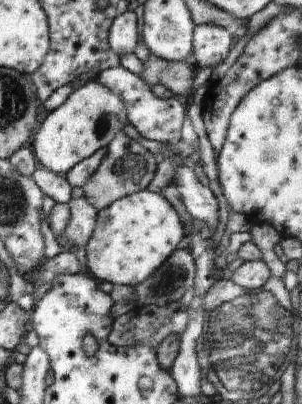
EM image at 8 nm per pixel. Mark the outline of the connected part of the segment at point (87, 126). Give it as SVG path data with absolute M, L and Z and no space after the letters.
M86 78L70 93L68 99L58 109L48 113L38 130L38 135L34 136L34 143L31 143L31 146L37 161L44 168L56 174L68 174L78 162L96 154L98 150L106 148L112 141L114 133L122 131L124 123L126 123L125 101L116 92L110 91L110 87L98 82L96 78Z

